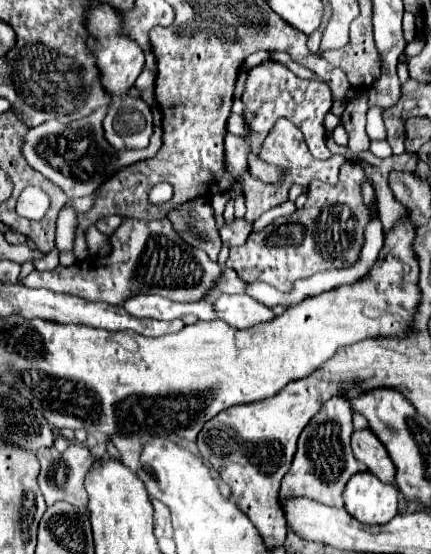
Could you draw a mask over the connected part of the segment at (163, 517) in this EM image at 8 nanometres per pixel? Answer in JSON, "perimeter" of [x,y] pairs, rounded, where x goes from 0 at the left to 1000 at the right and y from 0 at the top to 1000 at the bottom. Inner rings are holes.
{"perimeter":[[[353,904],[357,912],[357,966],[371,969],[399,969],[399,948],[394,948],[394,930],[381,908]]]}

